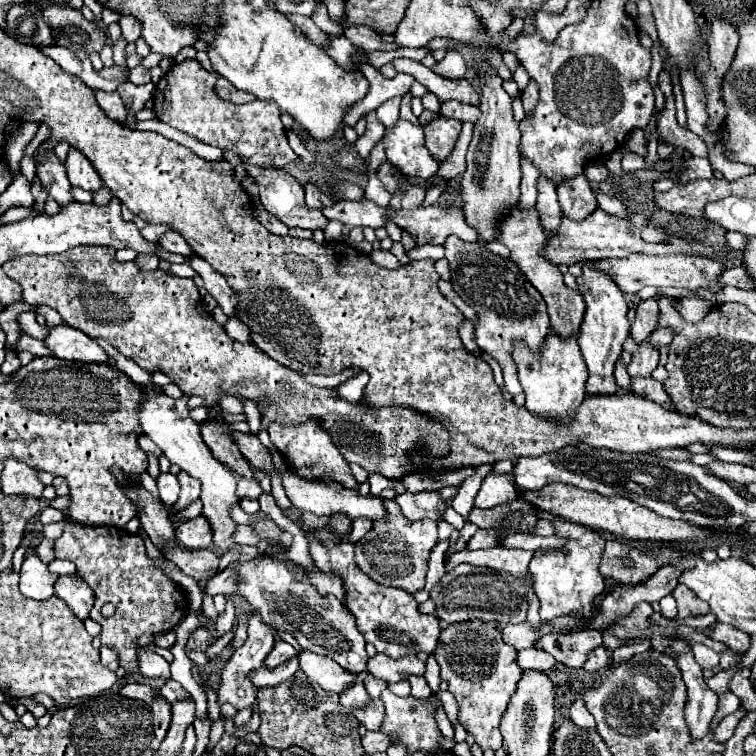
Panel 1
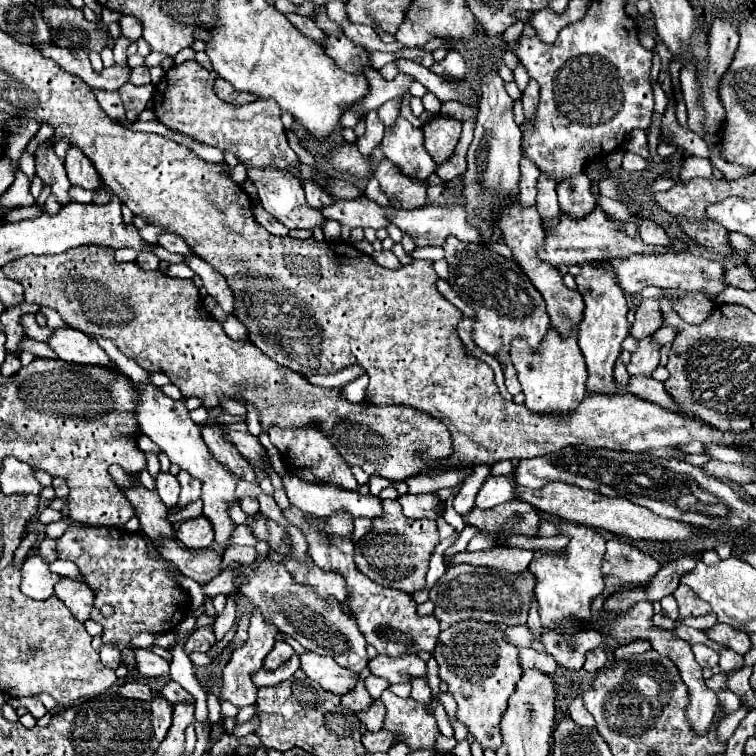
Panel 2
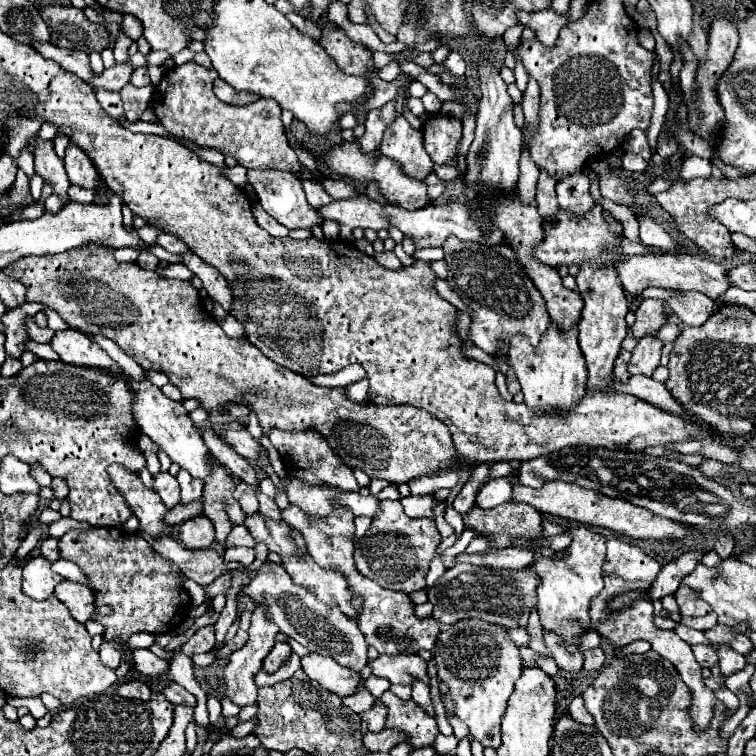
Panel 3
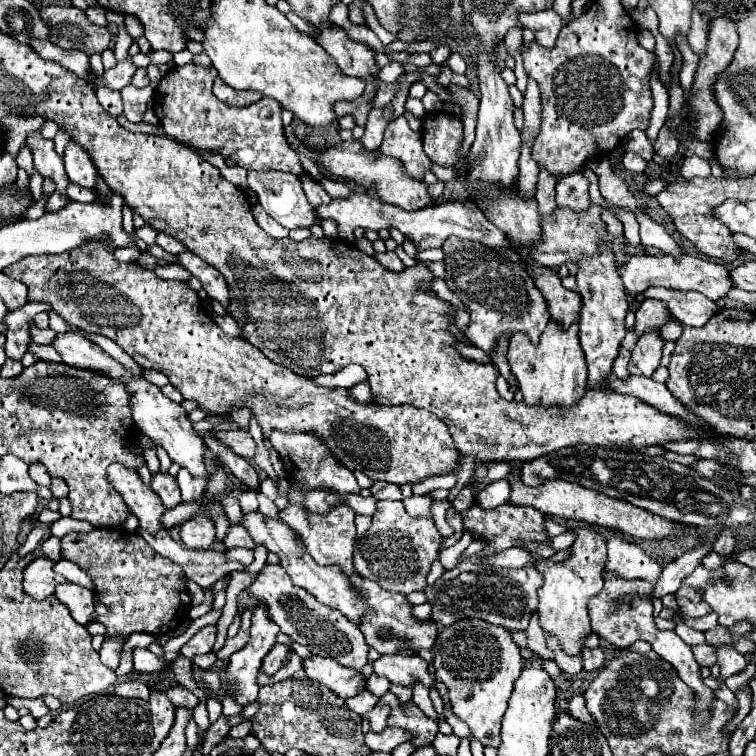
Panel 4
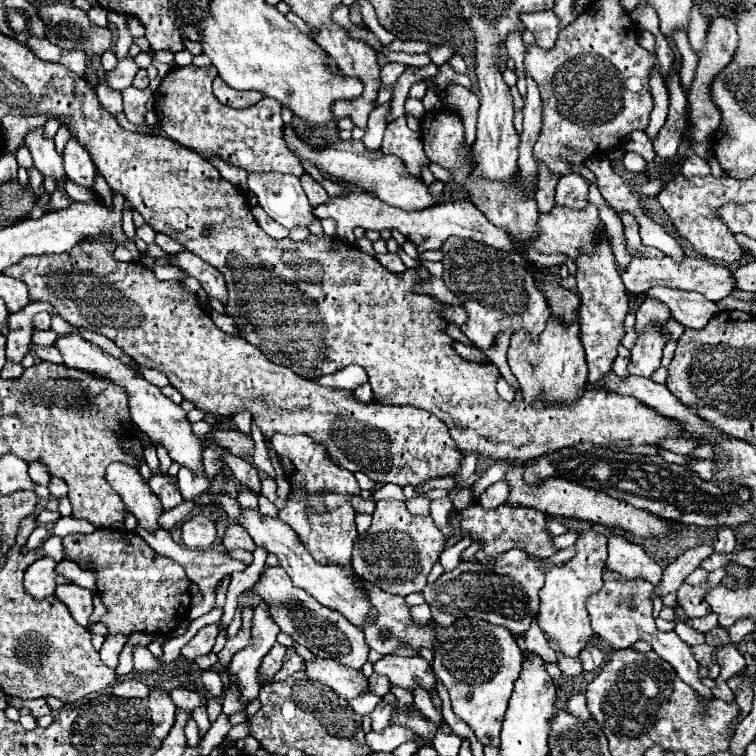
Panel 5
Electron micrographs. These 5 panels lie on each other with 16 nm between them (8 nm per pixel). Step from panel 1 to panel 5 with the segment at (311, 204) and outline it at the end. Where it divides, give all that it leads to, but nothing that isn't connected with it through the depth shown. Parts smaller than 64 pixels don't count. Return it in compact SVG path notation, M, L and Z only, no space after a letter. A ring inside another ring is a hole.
M304 174L304 176L300 178L300 182L302 182L302 188L304 188L306 196L308 196L308 202L310 202L314 208L320 206L320 204L326 204L326 202L330 200L330 196L328 196L326 190L322 188L322 184L316 182L310 174Z

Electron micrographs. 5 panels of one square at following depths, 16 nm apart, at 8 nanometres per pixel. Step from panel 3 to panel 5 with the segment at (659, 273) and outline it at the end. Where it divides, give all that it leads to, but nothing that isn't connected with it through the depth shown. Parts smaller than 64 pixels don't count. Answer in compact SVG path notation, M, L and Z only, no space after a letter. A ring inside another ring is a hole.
M634 256L630 260L630 264L624 270L620 270L620 276L630 294L642 294L652 286L666 286L666 288L678 288L678 290L694 290L694 292L704 294L708 300L718 302L718 300L726 298L730 294L730 290L734 288L732 274L726 266L714 264L712 260L706 260L706 258L694 258L694 256L684 256L684 260L680 264L674 262L670 256L662 256L662 258Z

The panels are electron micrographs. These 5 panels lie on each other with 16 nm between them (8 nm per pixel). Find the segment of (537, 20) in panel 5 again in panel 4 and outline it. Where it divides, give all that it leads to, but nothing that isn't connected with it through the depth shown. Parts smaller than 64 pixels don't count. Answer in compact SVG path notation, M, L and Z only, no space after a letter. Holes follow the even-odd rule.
M542 10L542 12L534 12L534 14L520 12L518 20L522 22L522 26L526 26L526 28L530 28L534 32L536 40L540 40L542 46L554 46L552 30L558 32L566 24L564 18L560 18L552 10Z

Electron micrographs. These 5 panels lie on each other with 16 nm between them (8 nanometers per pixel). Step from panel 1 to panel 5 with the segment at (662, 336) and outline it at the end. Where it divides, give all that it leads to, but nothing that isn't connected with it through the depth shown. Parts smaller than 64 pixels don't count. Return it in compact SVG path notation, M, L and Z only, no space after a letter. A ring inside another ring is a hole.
M671 318L670 321L663 326L663 330L669 340L678 340L684 332L684 327Z

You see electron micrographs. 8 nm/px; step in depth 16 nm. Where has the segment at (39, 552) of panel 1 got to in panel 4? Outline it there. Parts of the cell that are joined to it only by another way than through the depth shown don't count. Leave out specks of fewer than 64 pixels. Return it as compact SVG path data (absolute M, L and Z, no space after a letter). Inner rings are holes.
M50 536L48 540L44 540L42 544L40 544L40 552L42 552L42 556L44 558L48 558L48 560L60 560L60 538L54 538L54 536Z

